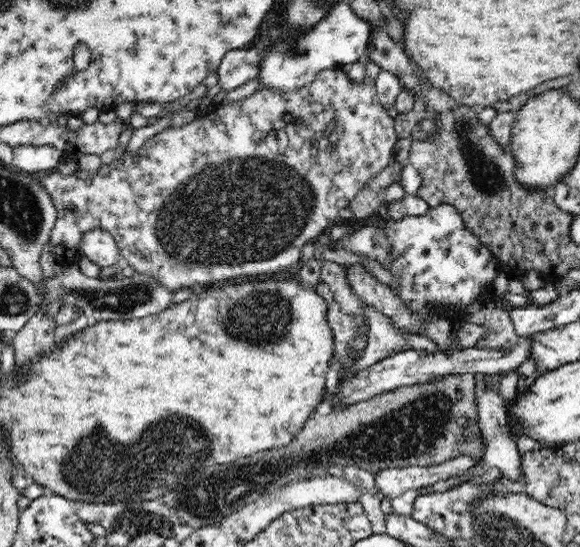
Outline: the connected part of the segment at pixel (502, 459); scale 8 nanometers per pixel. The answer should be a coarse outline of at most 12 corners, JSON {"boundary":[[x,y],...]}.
{"boundary":[[475,373],[478,428],[485,453],[469,471],[420,487],[445,492],[498,467],[520,480],[521,454],[508,413],[485,374]]}

